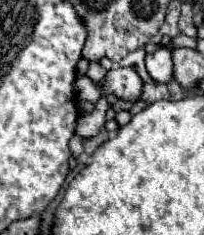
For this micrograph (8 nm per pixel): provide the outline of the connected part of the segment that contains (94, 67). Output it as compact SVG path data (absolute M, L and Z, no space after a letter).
M90 62L88 78L90 78L94 84L102 84L102 82L104 82L104 76L106 76L106 70L104 70L98 62Z

